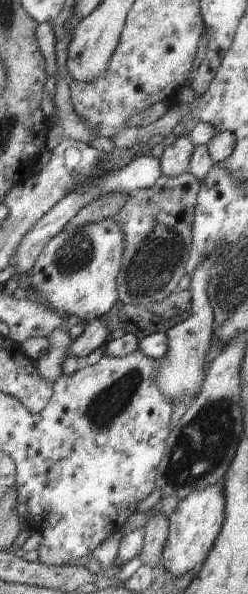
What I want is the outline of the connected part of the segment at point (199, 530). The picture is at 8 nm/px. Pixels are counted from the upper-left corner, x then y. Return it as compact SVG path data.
M213 484L208 488L195 490L179 502L169 517L170 532L162 553L162 570L174 576L184 576L205 564L226 520L226 499L224 485Z

